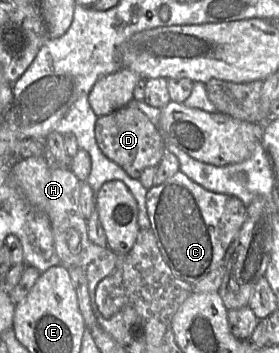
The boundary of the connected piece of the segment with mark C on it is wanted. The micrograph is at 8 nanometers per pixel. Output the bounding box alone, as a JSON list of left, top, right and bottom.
[146,171,247,286]

